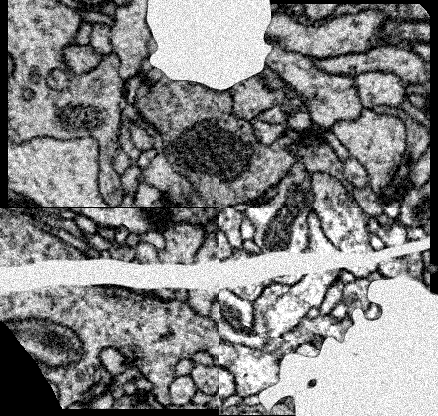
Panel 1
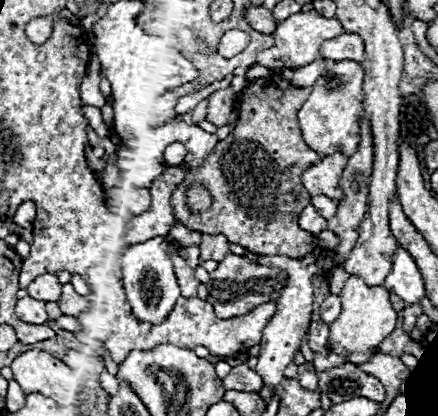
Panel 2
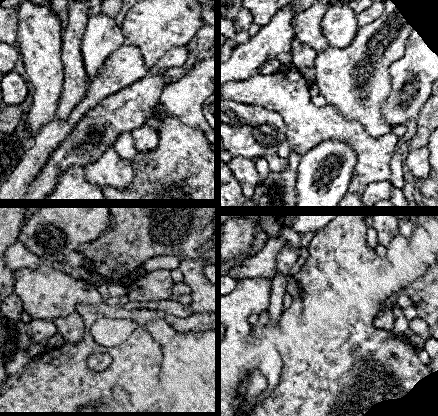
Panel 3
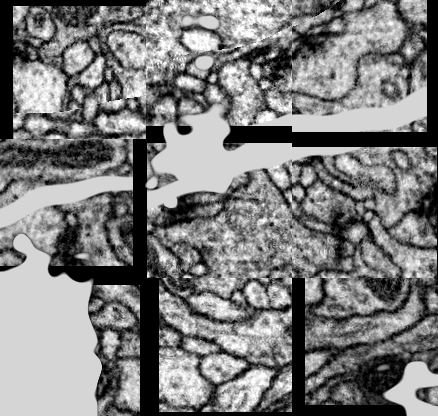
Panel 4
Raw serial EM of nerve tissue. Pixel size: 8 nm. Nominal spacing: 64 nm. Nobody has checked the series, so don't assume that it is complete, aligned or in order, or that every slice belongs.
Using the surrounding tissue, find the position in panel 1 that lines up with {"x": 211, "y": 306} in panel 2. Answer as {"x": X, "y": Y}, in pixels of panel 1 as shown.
{"x": 279, "y": 282}

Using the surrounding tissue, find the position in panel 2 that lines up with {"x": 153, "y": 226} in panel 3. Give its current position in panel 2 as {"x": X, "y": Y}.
{"x": 256, "y": 153}

